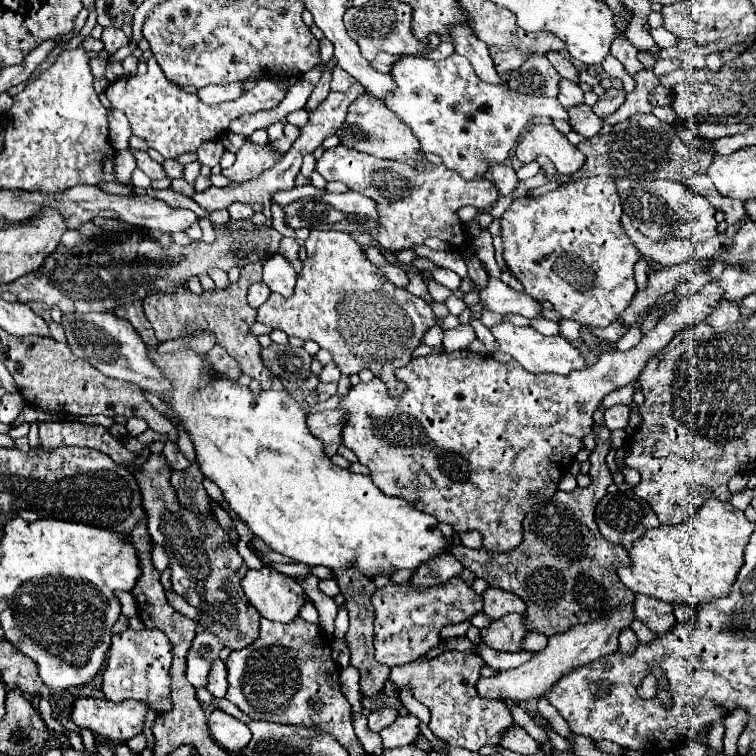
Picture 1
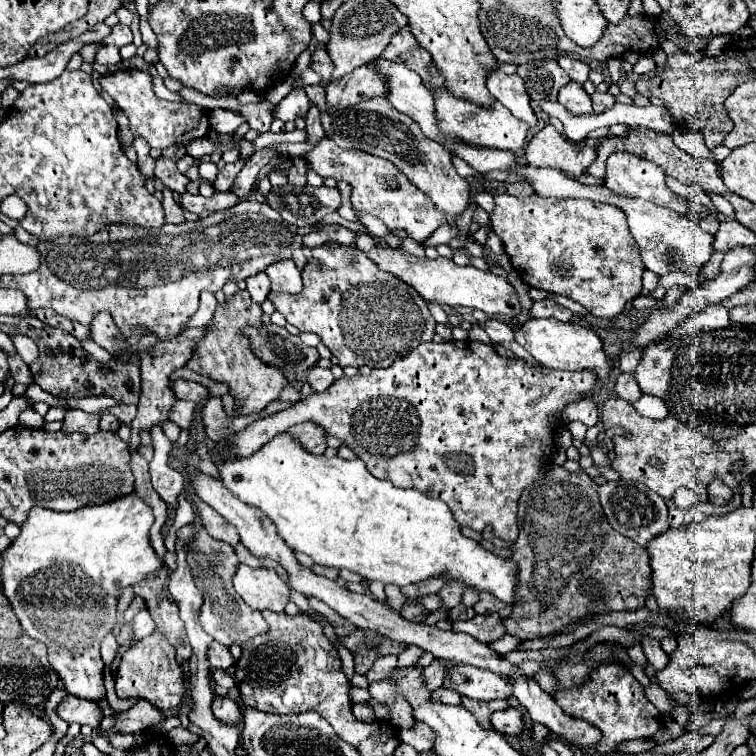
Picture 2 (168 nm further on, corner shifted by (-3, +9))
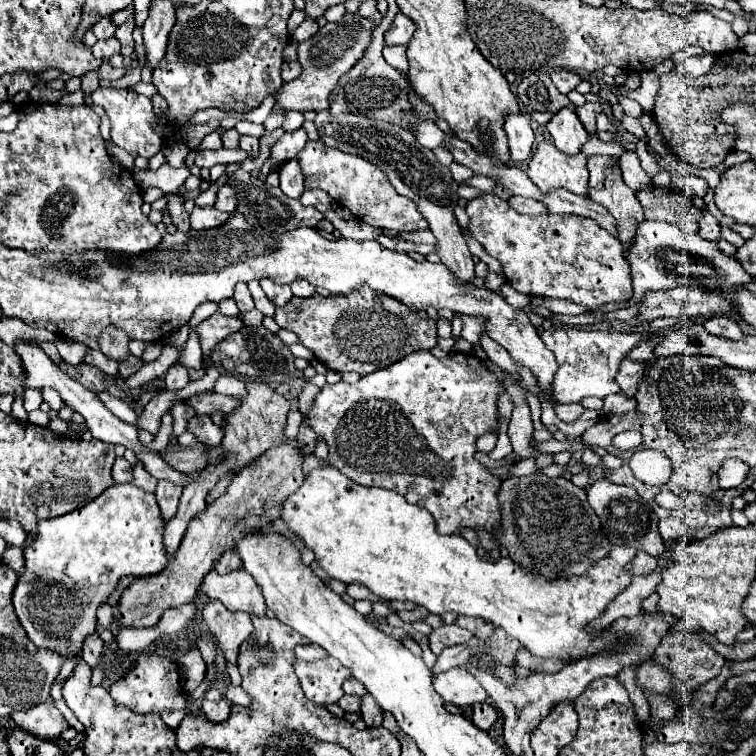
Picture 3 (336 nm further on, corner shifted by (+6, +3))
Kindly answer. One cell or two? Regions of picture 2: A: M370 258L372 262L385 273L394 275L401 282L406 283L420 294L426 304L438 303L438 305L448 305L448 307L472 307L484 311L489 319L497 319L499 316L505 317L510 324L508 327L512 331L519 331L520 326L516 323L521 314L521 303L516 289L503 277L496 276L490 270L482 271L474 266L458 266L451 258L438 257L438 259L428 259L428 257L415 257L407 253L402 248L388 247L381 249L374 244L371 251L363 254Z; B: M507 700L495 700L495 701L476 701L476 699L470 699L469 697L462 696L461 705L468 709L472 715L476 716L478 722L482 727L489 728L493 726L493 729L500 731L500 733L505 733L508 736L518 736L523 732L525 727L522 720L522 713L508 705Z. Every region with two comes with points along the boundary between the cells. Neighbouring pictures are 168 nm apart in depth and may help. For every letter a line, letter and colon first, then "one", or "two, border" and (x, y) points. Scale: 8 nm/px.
A: one
B: two, border (508, 706), (495, 710), (489, 716), (489, 722), (492, 725)

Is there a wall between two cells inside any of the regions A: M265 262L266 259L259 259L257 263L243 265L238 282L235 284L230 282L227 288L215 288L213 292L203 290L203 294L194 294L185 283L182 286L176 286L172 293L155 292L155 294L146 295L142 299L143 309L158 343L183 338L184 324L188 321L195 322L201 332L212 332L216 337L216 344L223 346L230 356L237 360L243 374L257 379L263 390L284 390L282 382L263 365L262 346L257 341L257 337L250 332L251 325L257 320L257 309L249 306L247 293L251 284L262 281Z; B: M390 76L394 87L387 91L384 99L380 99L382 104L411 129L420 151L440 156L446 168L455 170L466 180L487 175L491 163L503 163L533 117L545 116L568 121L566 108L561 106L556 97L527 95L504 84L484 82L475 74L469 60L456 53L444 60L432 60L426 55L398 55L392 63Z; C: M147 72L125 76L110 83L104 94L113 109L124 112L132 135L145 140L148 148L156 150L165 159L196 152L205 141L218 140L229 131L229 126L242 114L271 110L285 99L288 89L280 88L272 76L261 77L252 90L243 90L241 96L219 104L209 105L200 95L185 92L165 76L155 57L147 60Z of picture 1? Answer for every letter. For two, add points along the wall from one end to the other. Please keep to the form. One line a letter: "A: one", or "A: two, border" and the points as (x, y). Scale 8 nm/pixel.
A: one
B: one
C: one

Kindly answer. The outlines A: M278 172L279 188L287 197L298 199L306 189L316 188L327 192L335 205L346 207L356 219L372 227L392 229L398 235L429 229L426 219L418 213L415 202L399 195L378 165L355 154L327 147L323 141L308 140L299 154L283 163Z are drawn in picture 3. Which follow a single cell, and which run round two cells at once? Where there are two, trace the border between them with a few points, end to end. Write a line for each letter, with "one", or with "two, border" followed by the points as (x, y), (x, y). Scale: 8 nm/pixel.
A: two, border (296, 155), (301, 172), (306, 188)

